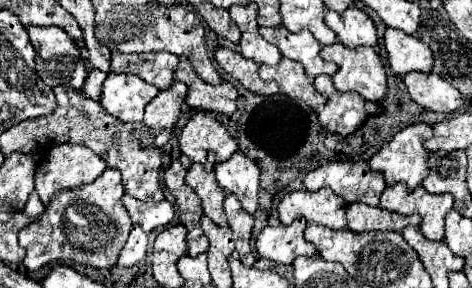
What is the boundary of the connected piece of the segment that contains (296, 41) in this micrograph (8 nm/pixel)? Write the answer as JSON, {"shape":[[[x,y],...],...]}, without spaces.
{"shape":[[[279,26],[279,28],[259,28],[259,34],[267,42],[275,44],[285,58],[301,62],[309,78],[315,78],[319,74],[333,76],[335,70],[337,70],[335,64],[321,60],[321,56],[319,56],[321,46],[315,40],[315,36],[307,30],[301,30],[301,32],[293,34],[287,28]]]}

